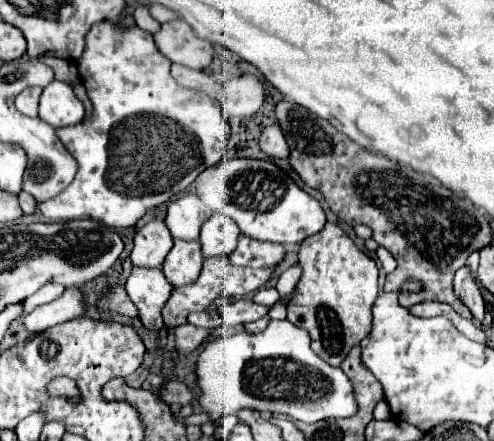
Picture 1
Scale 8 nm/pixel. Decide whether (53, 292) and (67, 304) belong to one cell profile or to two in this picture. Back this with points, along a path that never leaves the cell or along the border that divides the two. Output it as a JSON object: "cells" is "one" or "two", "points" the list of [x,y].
{"cells":"two","points":[[23,319],[36,307],[59,299],[65,289]]}

